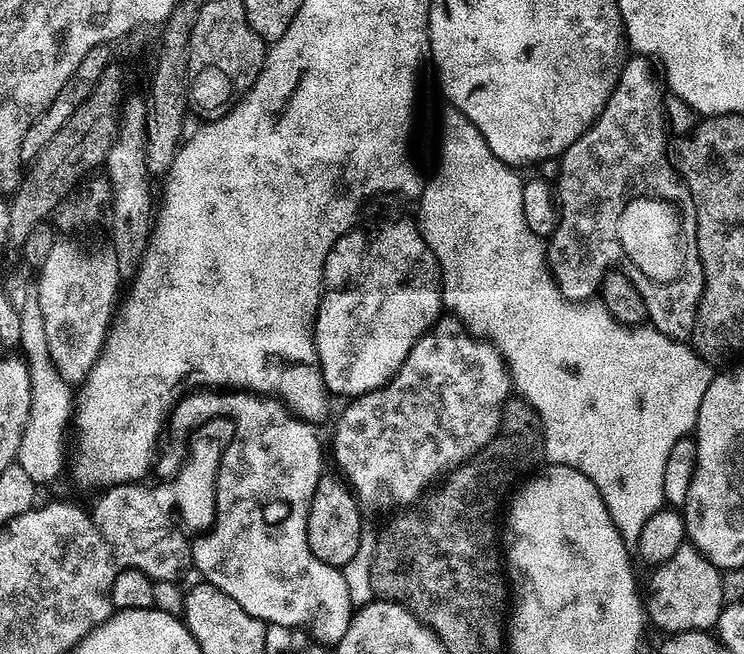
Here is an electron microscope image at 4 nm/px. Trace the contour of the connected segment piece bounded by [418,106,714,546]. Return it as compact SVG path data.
M445 107L440 116L440 124L444 129L440 132L440 161L436 164L436 173L427 177L418 197L420 203L420 220L418 227L426 246L434 254L436 266L440 269L440 298L445 313L453 312L455 319L466 329L467 335L475 337L481 342L487 342L498 353L508 371L511 383L521 397L531 404L535 412L540 415L542 425L542 452L554 464L565 464L578 470L590 478L618 530L624 543L635 545L638 534L646 518L665 507L664 475L666 474L666 458L670 458L670 450L674 442L685 439L695 429L698 418L698 406L702 404L702 394L706 394L706 386L710 386L714 375L714 368L709 361L699 357L684 342L660 333L651 326L629 326L620 324L605 310L603 303L588 300L567 300L560 292L556 279L548 269L548 253L545 241L530 226L526 226L526 214L522 214L522 190L524 180L517 169L511 164L502 162L492 153L490 146L486 146L486 138L478 134L478 130L457 108Z

